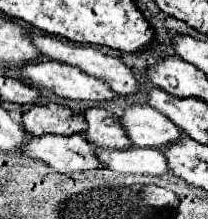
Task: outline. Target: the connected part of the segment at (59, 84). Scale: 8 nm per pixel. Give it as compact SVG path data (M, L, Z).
M30 62L22 66L22 74L36 88L46 88L60 98L92 102L108 102L116 98L116 94L110 90L110 86L106 86L106 82L90 78L82 70L66 66L62 62Z

